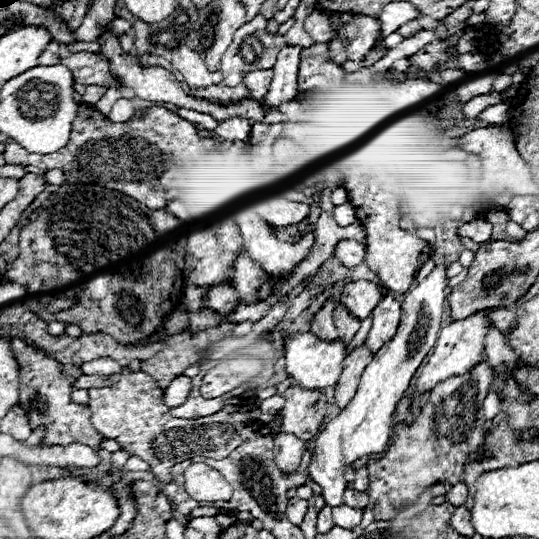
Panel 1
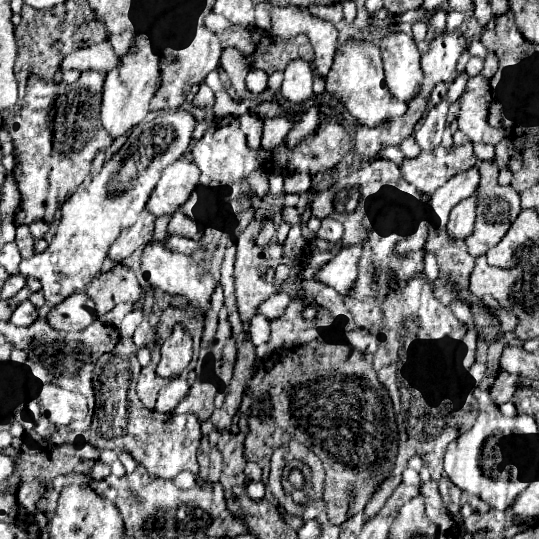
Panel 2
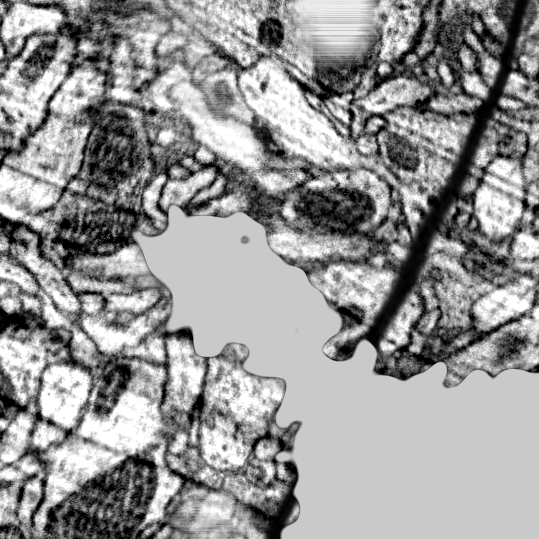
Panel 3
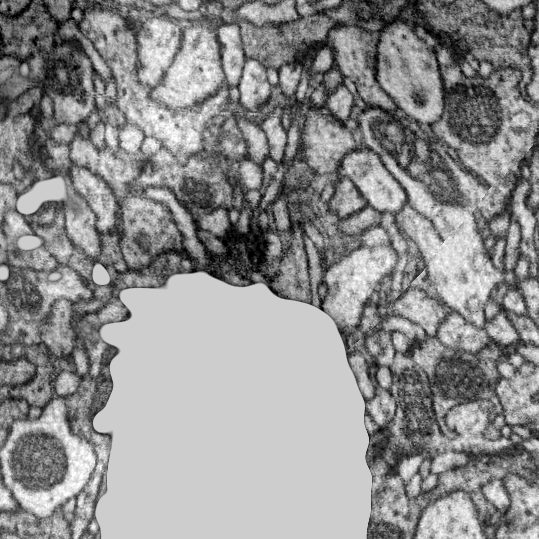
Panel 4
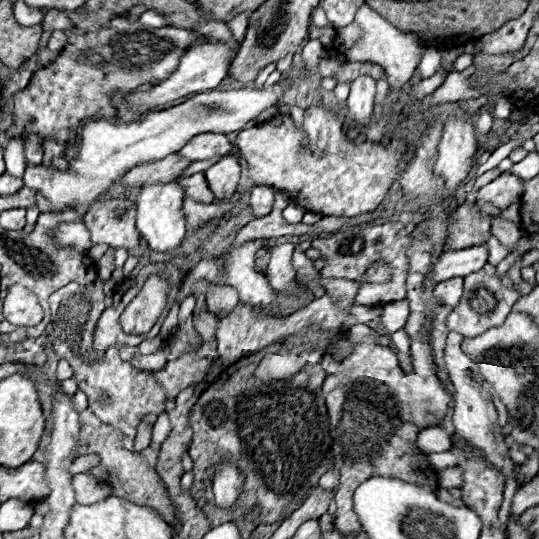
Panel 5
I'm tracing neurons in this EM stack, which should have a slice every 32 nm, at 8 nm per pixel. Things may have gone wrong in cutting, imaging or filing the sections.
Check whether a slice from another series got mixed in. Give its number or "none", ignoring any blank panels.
3

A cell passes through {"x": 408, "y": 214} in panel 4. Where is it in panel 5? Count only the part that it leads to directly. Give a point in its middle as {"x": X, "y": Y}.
{"x": 164, "y": 170}

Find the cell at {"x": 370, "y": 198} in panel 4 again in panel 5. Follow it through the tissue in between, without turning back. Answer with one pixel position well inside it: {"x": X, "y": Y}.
{"x": 206, "y": 145}

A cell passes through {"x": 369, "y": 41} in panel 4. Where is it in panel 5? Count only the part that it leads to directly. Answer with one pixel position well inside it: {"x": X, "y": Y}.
{"x": 281, "y": 24}

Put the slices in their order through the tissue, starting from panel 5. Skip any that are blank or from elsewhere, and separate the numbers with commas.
5, 1, 2, 4

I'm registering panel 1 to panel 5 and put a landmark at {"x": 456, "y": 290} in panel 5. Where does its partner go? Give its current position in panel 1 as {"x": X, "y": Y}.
{"x": 261, "y": 75}

